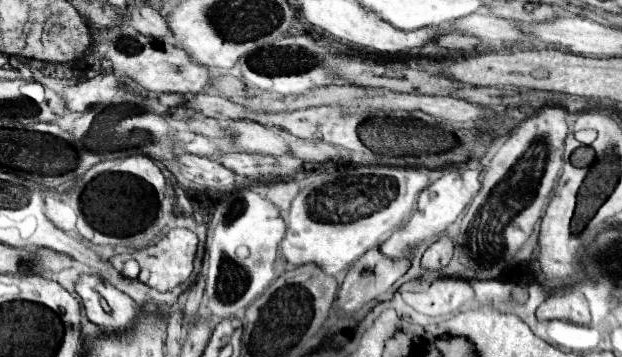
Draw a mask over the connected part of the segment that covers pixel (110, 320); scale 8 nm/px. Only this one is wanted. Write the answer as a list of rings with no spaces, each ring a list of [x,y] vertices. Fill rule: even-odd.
[[[79,274],[75,292],[93,324],[105,326],[113,332],[123,332],[135,324],[139,306],[97,274]]]

